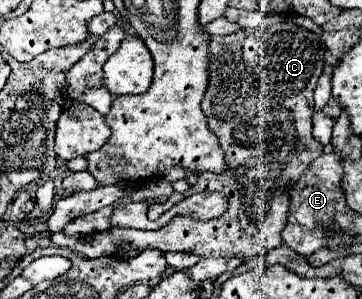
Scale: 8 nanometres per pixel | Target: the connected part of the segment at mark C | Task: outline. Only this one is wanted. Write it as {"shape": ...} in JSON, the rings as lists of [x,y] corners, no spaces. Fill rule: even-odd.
{"shape":[[[276,23],[276,25],[268,25],[268,27],[262,27],[262,35],[266,35],[266,43],[262,43],[262,47],[210,47],[210,59],[208,59],[208,73],[210,73],[210,83],[206,87],[206,93],[204,93],[204,99],[202,99],[202,113],[206,115],[206,121],[210,125],[210,131],[218,137],[218,143],[224,151],[224,159],[226,159],[226,165],[228,169],[224,173],[200,173],[198,175],[198,183],[194,187],[190,187],[184,197],[190,197],[198,191],[220,191],[222,195],[228,197],[228,211],[220,217],[220,219],[212,219],[212,221],[194,221],[194,219],[174,219],[170,225],[166,225],[164,229],[158,229],[158,231],[138,231],[138,229],[126,229],[126,227],[110,227],[108,231],[102,231],[102,233],[90,233],[90,235],[66,235],[62,231],[58,233],[52,233],[50,235],[50,241],[58,247],[68,247],[72,251],[76,251],[78,255],[86,257],[86,259],[98,259],[98,257],[104,257],[104,255],[116,255],[120,247],[126,247],[126,245],[132,245],[134,249],[146,249],[146,247],[154,247],[158,251],[188,251],[188,253],[194,253],[198,257],[240,257],[244,261],[252,259],[252,257],[258,257],[258,255],[266,255],[268,251],[276,249],[282,245],[282,229],[286,225],[286,219],[288,219],[288,207],[290,207],[290,197],[286,195],[288,193],[288,185],[292,185],[304,171],[306,167],[322,155],[322,145],[312,137],[312,113],[314,113],[314,89],[316,89],[316,83],[318,83],[318,77],[322,75],[322,69],[324,69],[324,57],[326,57],[326,49],[324,49],[324,43],[320,41],[320,35],[300,27],[300,25],[294,25],[294,23]]]}

